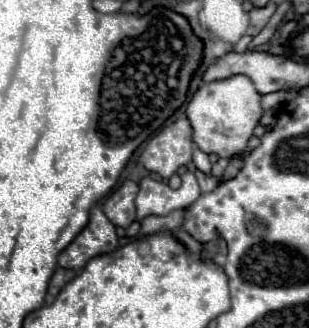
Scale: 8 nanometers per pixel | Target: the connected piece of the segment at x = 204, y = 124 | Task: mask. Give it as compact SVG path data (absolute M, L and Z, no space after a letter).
M232 75L228 79L212 81L212 83L198 87L198 91L192 95L186 107L186 117L190 119L190 125L192 125L192 139L204 153L208 155L214 153L218 157L232 157L234 153L242 153L246 149L248 139L252 137L252 131L262 117L260 93L256 91L256 87L252 87L252 81L246 75Z

